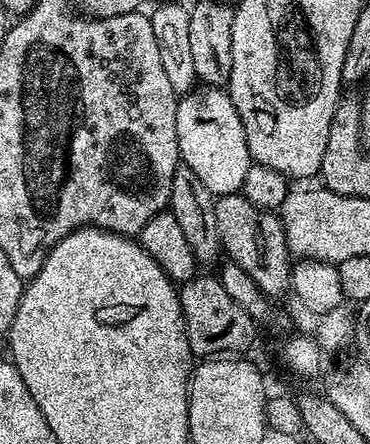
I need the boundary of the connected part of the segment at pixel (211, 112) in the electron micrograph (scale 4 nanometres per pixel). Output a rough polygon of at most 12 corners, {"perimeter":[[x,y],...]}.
{"perimeter":[[230,94],[177,105],[182,166],[217,197],[242,192],[252,157]]}

